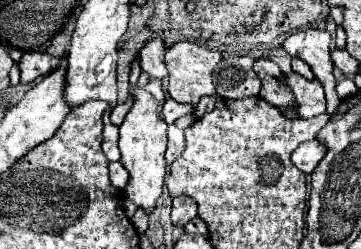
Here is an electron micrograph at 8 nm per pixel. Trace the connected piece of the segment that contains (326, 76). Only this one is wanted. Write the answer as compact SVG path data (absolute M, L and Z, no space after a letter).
M298 30L294 34L290 34L282 48L294 56L294 58L302 58L312 72L316 74L318 80L322 80L322 86L326 90L326 112L334 114L340 98L336 94L336 82L332 76L332 60L330 60L330 34L326 30Z

